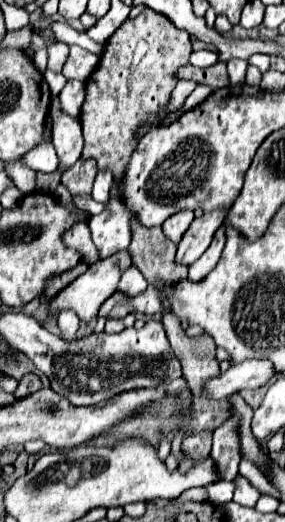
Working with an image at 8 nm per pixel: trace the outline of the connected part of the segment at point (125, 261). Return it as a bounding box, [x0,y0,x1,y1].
[48,249,132,323]

